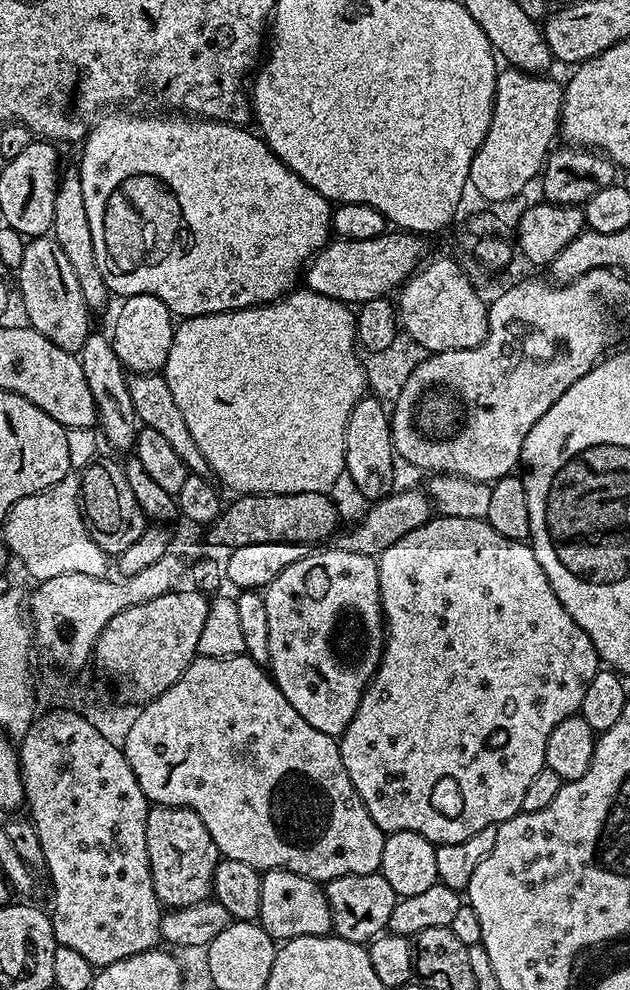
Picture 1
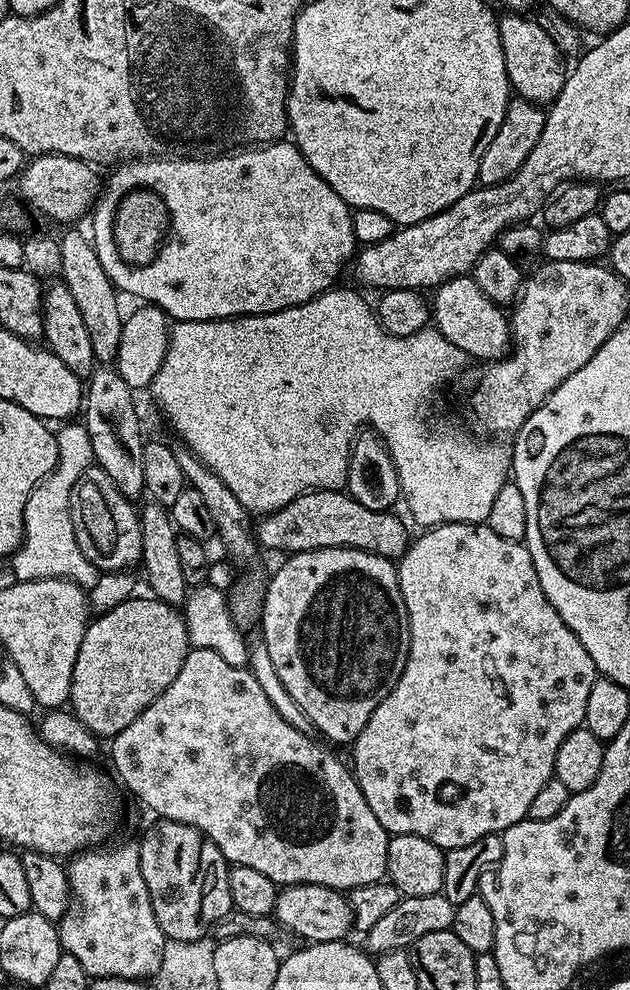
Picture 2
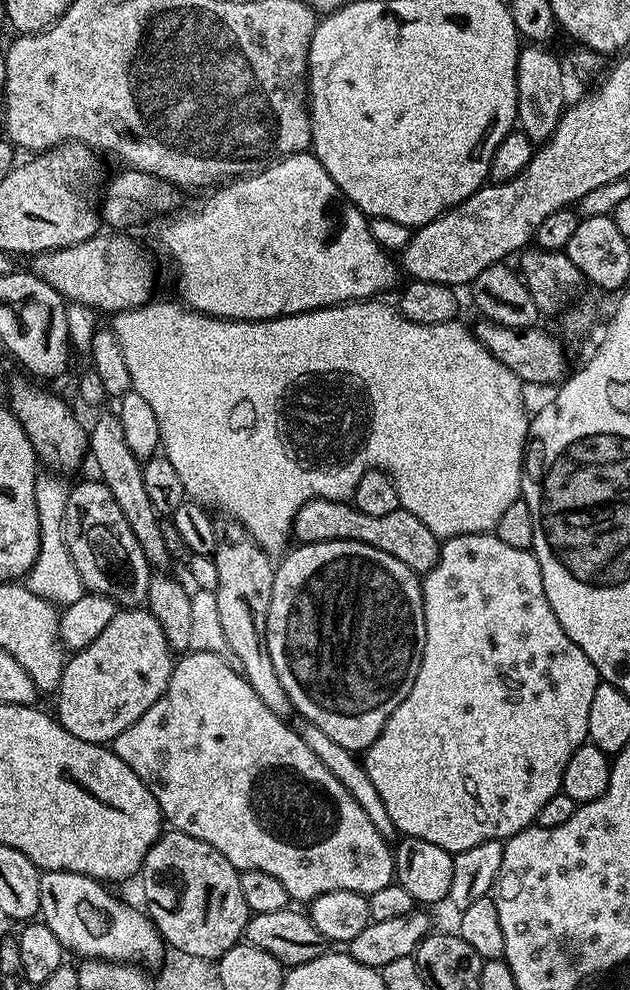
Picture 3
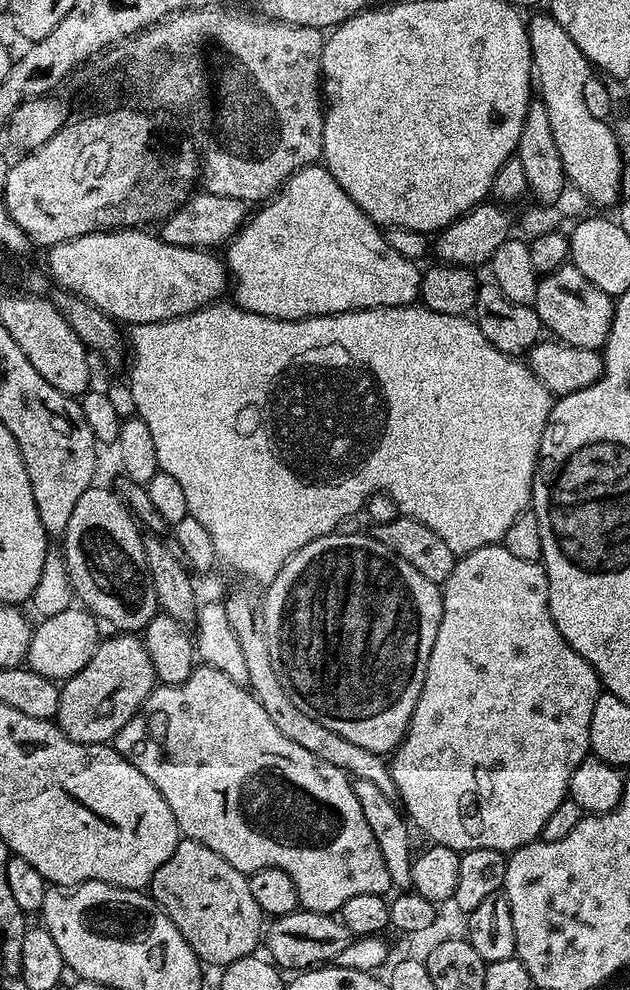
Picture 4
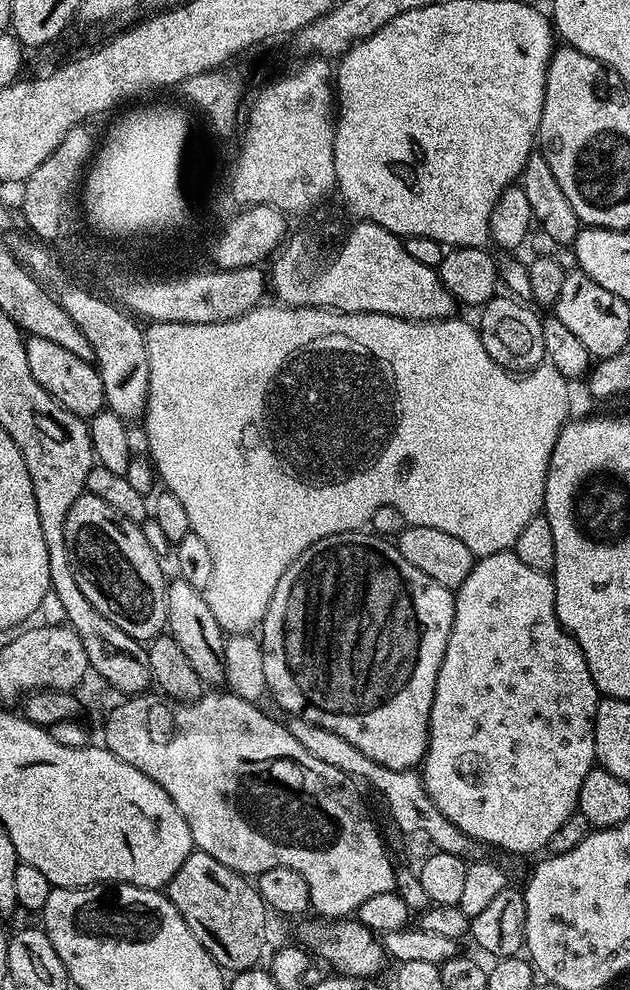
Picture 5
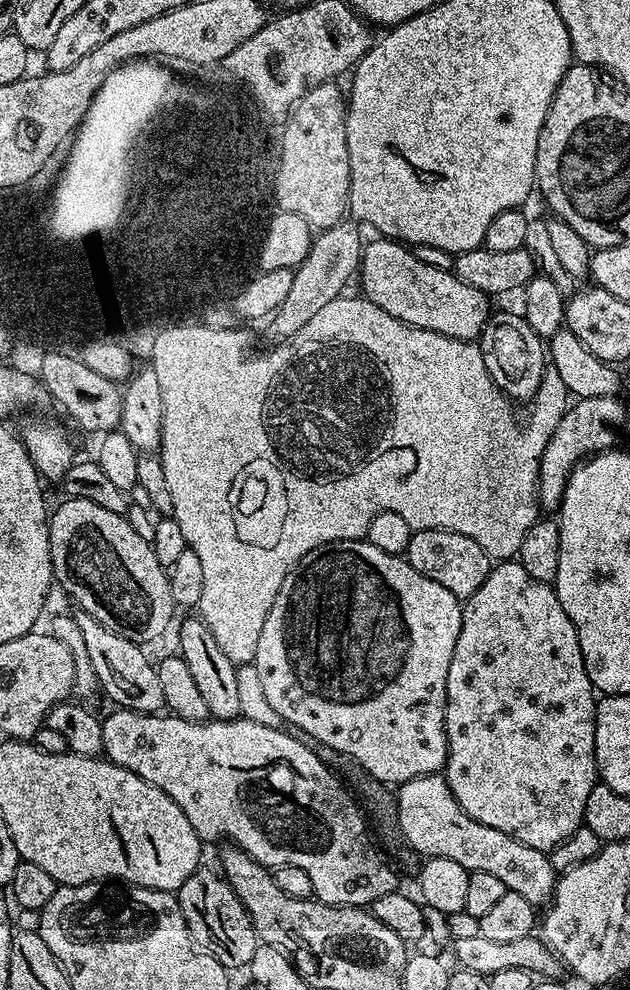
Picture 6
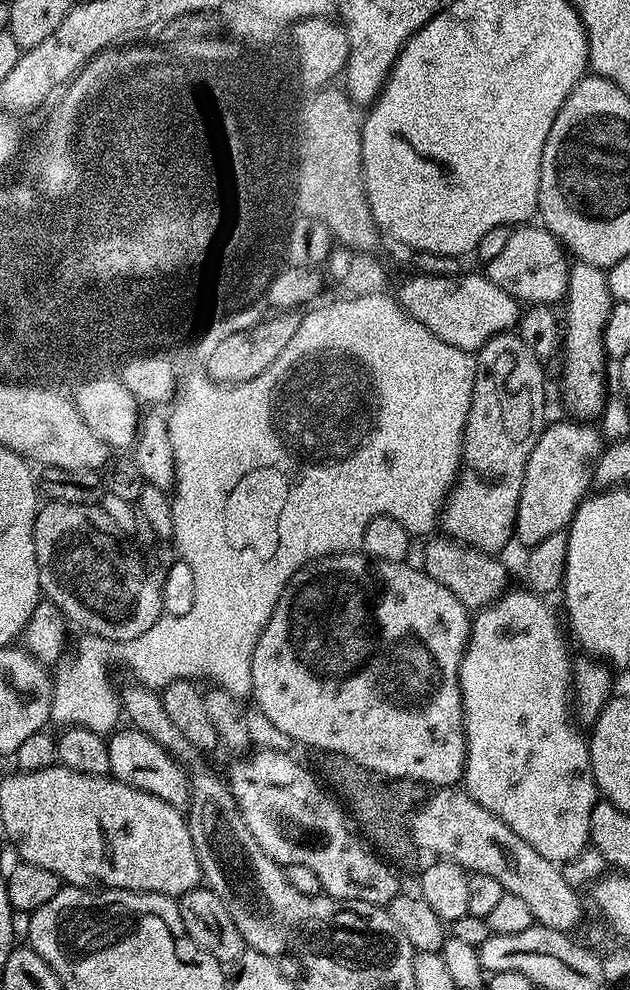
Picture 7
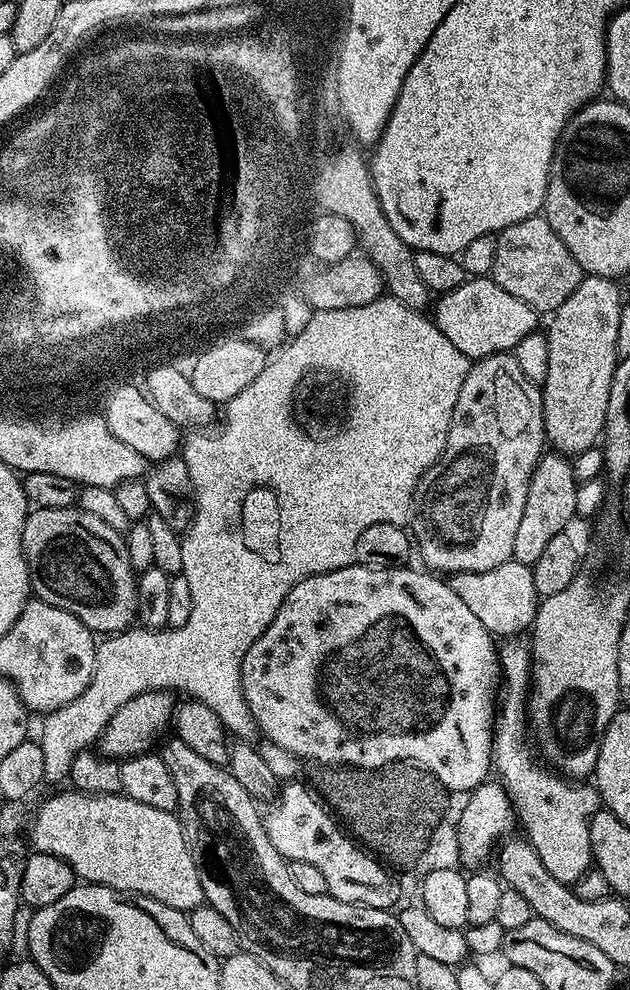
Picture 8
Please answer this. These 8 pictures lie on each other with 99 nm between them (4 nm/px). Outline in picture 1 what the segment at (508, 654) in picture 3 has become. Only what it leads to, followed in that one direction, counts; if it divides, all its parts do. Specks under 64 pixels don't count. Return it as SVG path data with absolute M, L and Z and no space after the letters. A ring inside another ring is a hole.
M433 515L432 519L418 526L418 530L402 534L394 546L387 548L378 557L378 582L386 625L384 655L360 699L350 726L346 726L343 736L339 737L342 766L346 766L346 774L350 774L350 782L354 782L354 790L358 790L370 818L374 818L376 825L385 834L421 832L435 845L466 842L470 834L496 828L502 822L520 815L522 797L534 774L546 766L546 742L550 742L550 734L558 722L579 713L586 686L590 686L594 674L601 671L600 655L594 650L594 642L590 642L590 634L586 634L586 630L582 630L582 626L578 626L578 622L566 614L566 606L558 602L558 594L554 594L554 586L550 586L546 570L542 570L542 566L538 566L538 558L534 558L531 543L502 538L502 534L498 534L498 530L494 530L494 526L490 526L484 518L475 520ZM448 787L456 791L456 804L460 807L457 812L447 812L443 802L436 800L436 796L442 795Z

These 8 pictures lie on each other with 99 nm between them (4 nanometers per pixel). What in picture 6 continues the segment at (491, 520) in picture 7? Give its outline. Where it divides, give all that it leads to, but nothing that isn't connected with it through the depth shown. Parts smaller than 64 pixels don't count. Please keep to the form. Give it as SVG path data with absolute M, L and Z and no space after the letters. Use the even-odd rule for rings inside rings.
M500 312L489 315L484 323L484 331L478 337L481 352L484 353L484 361L488 367L488 373L500 391L513 402L531 402L544 381L546 367L546 344L540 336L530 330L523 315L512 312Z

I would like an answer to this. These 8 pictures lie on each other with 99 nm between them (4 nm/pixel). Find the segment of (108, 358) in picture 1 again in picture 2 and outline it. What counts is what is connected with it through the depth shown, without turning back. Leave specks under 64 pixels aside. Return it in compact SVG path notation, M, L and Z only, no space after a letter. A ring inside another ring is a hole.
M100 366L87 377L82 401L82 423L93 443L95 467L110 474L110 482L129 498L145 495L142 478L142 450L146 443L140 437L140 416L136 413L134 389L122 380L115 367Z

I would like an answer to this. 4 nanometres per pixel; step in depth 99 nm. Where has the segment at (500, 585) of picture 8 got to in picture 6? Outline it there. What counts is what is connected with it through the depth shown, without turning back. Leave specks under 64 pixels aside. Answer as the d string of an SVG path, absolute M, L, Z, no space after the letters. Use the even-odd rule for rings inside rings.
M422 528L413 531L406 559L410 566L414 566L414 570L418 570L418 574L438 582L438 586L446 586L450 594L461 598L472 596L474 590L478 590L482 582L486 582L494 567L492 557L486 554L486 550L482 550L482 546L478 546L478 542L474 542L474 538L445 528Z

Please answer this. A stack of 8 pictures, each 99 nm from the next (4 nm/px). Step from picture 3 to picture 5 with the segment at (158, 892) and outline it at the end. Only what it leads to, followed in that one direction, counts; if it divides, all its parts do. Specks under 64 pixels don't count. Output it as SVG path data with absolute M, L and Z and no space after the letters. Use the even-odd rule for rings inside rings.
M193 850L178 866L178 874L166 885L168 901L190 926L190 934L202 942L202 946L216 959L217 964L229 973L244 972L261 963L264 939L268 936L270 909L251 879L222 866L218 858Z

